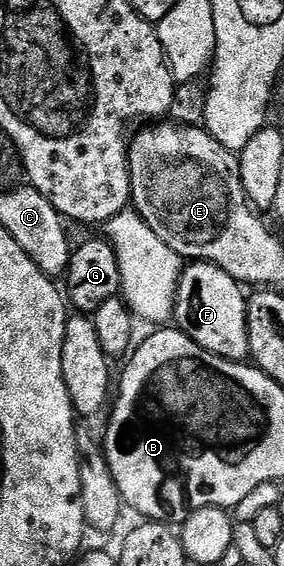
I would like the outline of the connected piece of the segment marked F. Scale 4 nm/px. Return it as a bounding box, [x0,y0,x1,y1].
[175,261,252,362]

